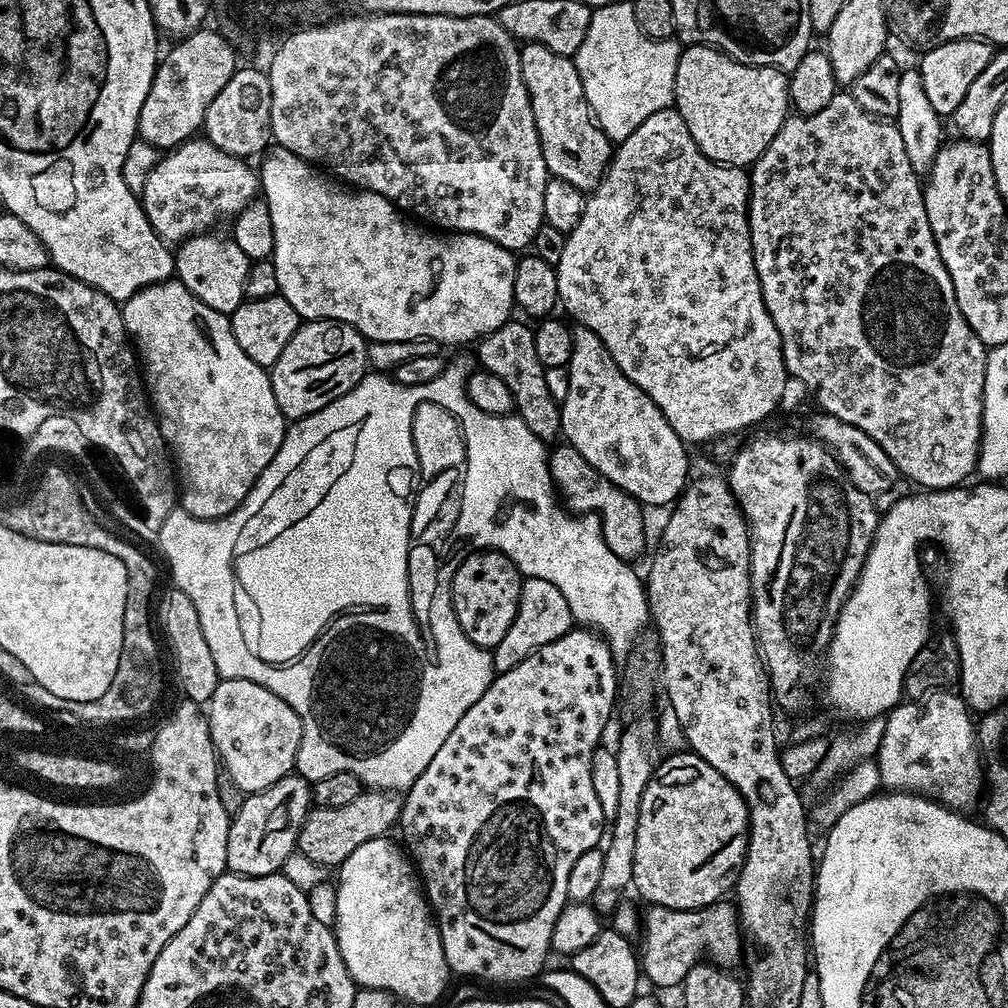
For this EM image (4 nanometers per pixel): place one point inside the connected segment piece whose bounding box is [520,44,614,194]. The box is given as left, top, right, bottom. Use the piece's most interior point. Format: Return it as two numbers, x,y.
576,150

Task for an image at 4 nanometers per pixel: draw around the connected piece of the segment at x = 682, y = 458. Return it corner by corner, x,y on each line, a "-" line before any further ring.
579,326
572,328
572,353
566,371
568,389
566,398
560,404
560,430
563,439
574,450
578,450
578,454
582,454
582,458
590,462
594,470
598,470
598,474
602,474
611,484
640,501
641,505
671,505
690,480
689,449
678,438
678,434
674,434
674,426
666,422
662,410
658,410
656,403
638,386
634,386
634,382
630,382
626,374
622,374
610,350
606,350
602,338
598,338
594,330

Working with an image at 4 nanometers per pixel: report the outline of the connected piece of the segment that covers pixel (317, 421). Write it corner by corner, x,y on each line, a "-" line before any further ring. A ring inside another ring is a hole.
456,360
447,365
442,374
438,374
438,378
434,378
434,382
426,382
426,386
402,386
396,381
391,375
388,374
365,374
361,380
354,386
354,390
350,390
346,394
342,394
342,398
338,398
334,402
330,402
326,406
322,406
322,410
318,410
314,414
309,416
303,416
300,420
291,421
287,425
286,431
284,433
284,441
282,446
278,450
278,454
274,454
274,458
270,462
270,466
266,466
266,470
262,470
262,474
254,482
254,486
246,494
246,498
241,502
230,514
225,516
219,516
217,520
203,520
202,518
194,518
188,512
184,511
183,508
177,507
175,510
167,516
166,519
158,526
158,532
160,532
160,548
164,551
164,556
168,559
168,564
172,567
172,581
171,583
177,588
181,588
182,591
187,594
188,597
194,602
194,610
198,610
198,622
202,622
202,635
206,638
206,643
210,645
210,655
214,658
214,666
218,666
218,674
221,680
249,680
254,682
258,686
266,686
266,690
270,690
274,694
278,694
278,698
282,698
282,702
286,702
294,710
294,714
298,714
298,718
302,722
302,742
298,746
298,754
296,755
296,767
295,771
299,775
303,776
305,780
312,782
315,780
322,780
328,775
333,775
338,771
348,771
350,774
354,774
363,784
363,787
368,790
387,790
389,792
394,792
397,794
403,793
405,790
411,788
412,783
418,778
418,774
422,774
422,770
426,770
426,766
430,766
430,762
434,758
434,754
438,754
438,749
442,747
442,742
446,742
446,737
450,735
450,730
454,730
454,726
458,726
458,718
462,718
462,714
466,714
466,710
470,710
470,706
474,706
474,702
478,702
478,698
482,698
482,694
486,694
486,690
490,686
492,681
494,671
492,665
492,655
493,653
489,649
478,646
474,642
470,642
470,638
466,638
466,634
462,630
462,626
458,626
458,618
454,614
454,606
452,605
452,594
451,594
451,578
456,572
456,565
451,564
450,566
441,567
442,569
442,584
438,586
438,594
436,594
436,600
434,600
434,606
426,606
426,616
420,616
420,628
416,626
416,622
410,618
410,612
408,612
408,602
406,602
406,590
404,588
404,575
410,571
410,562
400,562
400,556
410,556
410,553
406,551
406,530
414,530
414,525
412,519
410,519
410,502
412,502
412,490
416,490
416,470
422,468
422,458
420,458
420,450
418,450
418,442
416,442
416,402
418,400
426,400
426,398
432,398
436,400
436,404
440,402
442,406
446,406
448,410
454,410
460,418
462,418
462,424
466,428
464,432
464,452
466,452
466,510
462,512
462,518
454,518
458,522
458,536
468,540
470,544
476,544
474,546
474,552
481,550
491,550
494,552
501,552
506,554
506,558
510,558
510,562
514,562
514,566
520,569
521,577
534,577
542,579
543,581
552,582
554,586
562,592
564,598
566,598
566,603
570,606
570,614
572,615
573,621
577,625
583,626
591,631
599,632
603,635
604,640
610,646
612,655
616,657
617,661
624,662
627,661
631,651
636,647
638,641
641,639
642,633
649,627
650,617
648,614
648,593
646,591
645,581
642,579
638,573
632,569
633,565
631,563
625,562
622,558
618,558
618,554
614,554
614,550
610,550
610,546
606,542
604,537
604,527
600,524
600,517
595,511
585,512
583,514
573,514
562,507
561,501
558,499
557,489
552,483
552,476
548,473
548,458
550,455
549,449
546,447
545,441
539,440
534,433
530,430
530,426
526,426
526,422
522,422
522,418
518,415
510,416
491,416
486,414
482,410
478,410
478,406
474,406
474,402
470,402
468,397
468,391
466,390
466,382
468,381
468,376
470,373
469,366
463,364
462,361
-
380,590
384,592
386,590
386,596
390,600
390,610
384,610
388,614
378,614
382,610
368,610
372,608
370,606
370,600
374,596
380,596

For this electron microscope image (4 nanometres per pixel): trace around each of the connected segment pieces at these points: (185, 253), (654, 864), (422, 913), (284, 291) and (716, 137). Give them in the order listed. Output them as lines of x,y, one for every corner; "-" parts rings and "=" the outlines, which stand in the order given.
201,234
191,236
175,249
176,270
175,279
180,280
206,306
225,314
231,314
246,297
244,287
248,277
250,261
241,247
227,235
212,236
216,234
=
691,750
673,751
668,757
657,763
656,771
653,772
650,782
646,786
646,794
642,794
642,811
638,814
638,842
634,842
634,874
632,875
631,887
640,891
644,900
649,900
649,905
657,908
670,908
674,912
691,912
698,908
707,908
709,904
723,901
724,896
733,891
736,886
736,879
740,876
740,868
744,865
744,855
748,849
748,807
738,794
738,790
710,762
703,760
700,755
=
388,836
362,842
346,862
338,865
340,880
335,881
338,894
338,914
334,931
342,962
361,988
377,988
393,993
412,1006
432,1004
448,988
450,969
442,946
440,928
429,905
422,881
407,851
=
269,147
263,153
260,162
261,164
258,164
258,175
260,177
262,199
269,206
270,219
274,228
274,246
270,259
278,270
279,295
284,296
286,302
290,302
290,306
294,306
296,313
305,321
338,320
341,324
348,324
351,328
357,328
364,335
365,341
368,342
373,340
398,342
399,340
425,339
436,340
441,346
448,346
448,344
463,342
464,328
485,327
484,329
487,329
489,327
488,320
503,322
513,315
514,274
516,273
517,257
509,248
503,248
498,246
498,242
490,242
490,238
482,238
469,232
441,234
436,230
425,230
419,223
405,218
395,204
392,204
386,198
382,198
382,194
374,194
363,190
349,190
337,183
331,175
321,171
319,167
298,158
298,154
290,154
290,150
285,148
=
693,44
685,47
678,58
676,75
676,111
682,114
690,138
707,160
715,164
726,164
733,168
747,169
774,142
774,134
790,114
788,98
788,76
778,68
758,68
755,64
740,64
737,60
721,52
719,48
709,48
707,44

